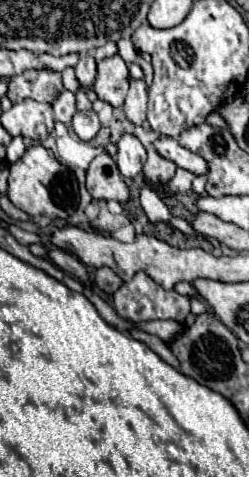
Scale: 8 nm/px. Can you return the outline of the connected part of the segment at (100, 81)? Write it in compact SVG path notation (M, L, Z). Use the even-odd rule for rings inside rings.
M116 54L104 60L98 60L98 76L92 86L100 100L120 108L128 92L128 68L126 62Z

